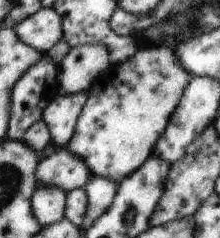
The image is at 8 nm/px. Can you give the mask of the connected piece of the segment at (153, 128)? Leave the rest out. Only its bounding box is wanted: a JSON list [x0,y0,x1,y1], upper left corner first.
[67,48,193,183]

